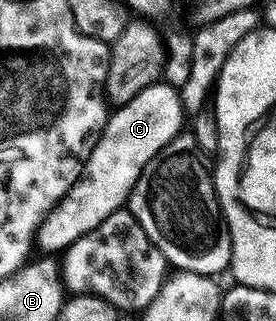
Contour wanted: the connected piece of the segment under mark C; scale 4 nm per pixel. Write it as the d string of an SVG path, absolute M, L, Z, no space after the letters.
M159 82L150 84L146 89L140 90L131 101L119 104L106 117L106 125L98 133L91 149L90 155L86 157L82 165L82 174L77 182L60 198L58 205L44 218L44 222L38 227L36 237L36 248L42 254L61 254L65 252L76 238L82 238L88 234L88 230L94 230L108 214L119 211L129 201L130 191L136 186L136 178L148 166L148 162L168 141L183 135L182 123L188 120L188 113L182 104L179 89L173 88L171 84Z

